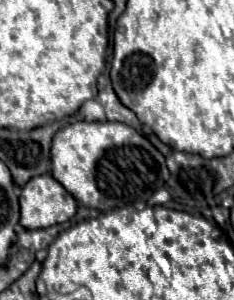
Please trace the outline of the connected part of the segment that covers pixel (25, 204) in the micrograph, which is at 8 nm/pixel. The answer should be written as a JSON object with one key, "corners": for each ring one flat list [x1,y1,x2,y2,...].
{"corners":[[51,175,33,177,21,189,21,225,25,229,45,229,65,223,77,211,77,201]]}

